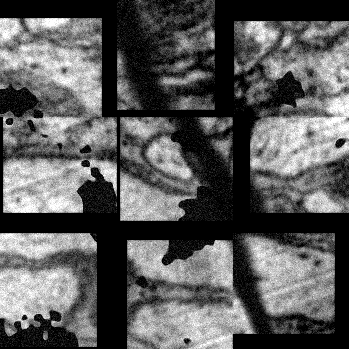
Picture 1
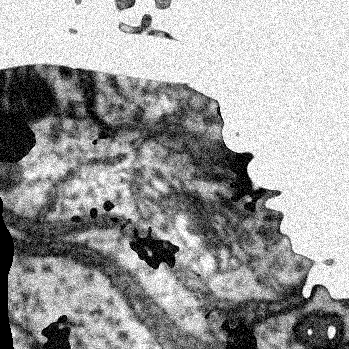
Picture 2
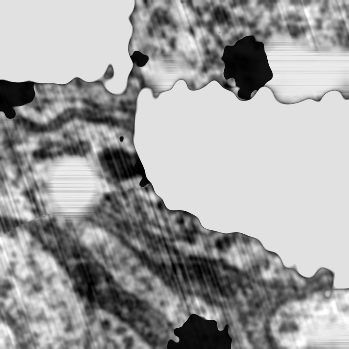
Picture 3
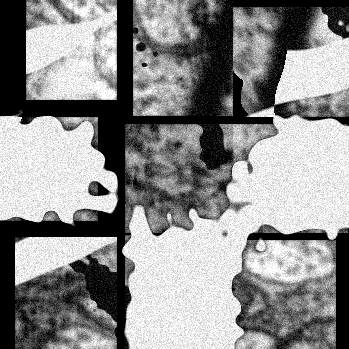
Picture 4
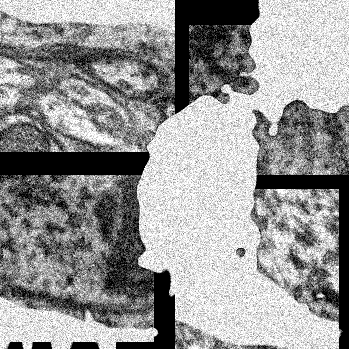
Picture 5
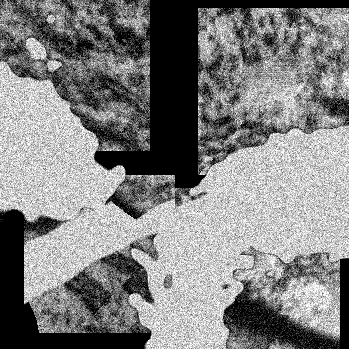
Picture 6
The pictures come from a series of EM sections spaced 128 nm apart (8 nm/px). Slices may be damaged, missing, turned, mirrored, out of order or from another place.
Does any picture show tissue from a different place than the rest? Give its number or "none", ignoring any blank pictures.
1

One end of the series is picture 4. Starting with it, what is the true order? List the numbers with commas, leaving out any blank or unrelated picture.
4, 5, 2, 6, 3

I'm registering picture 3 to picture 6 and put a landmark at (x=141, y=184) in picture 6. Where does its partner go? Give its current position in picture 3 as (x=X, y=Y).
(x=120, y=166)

